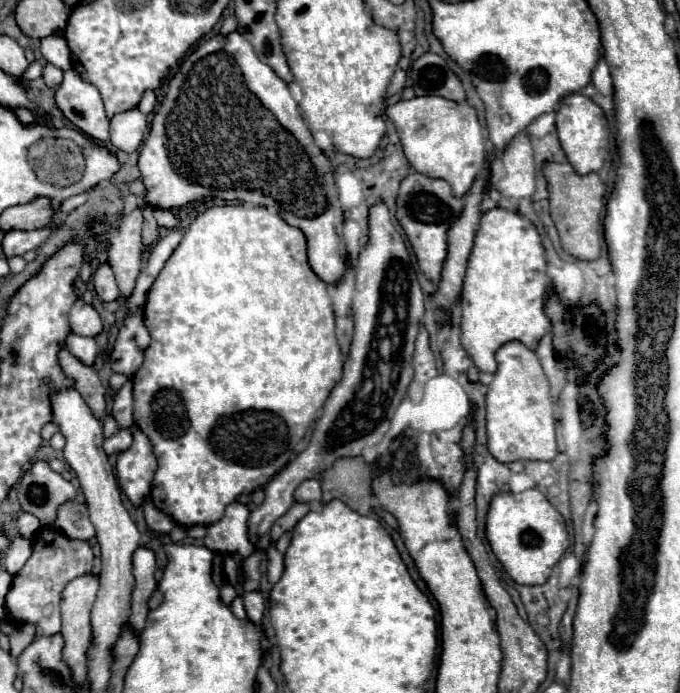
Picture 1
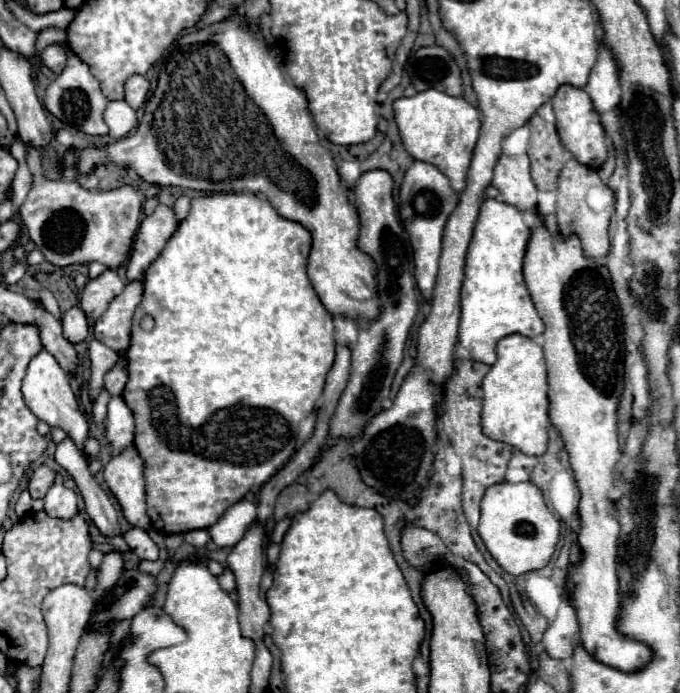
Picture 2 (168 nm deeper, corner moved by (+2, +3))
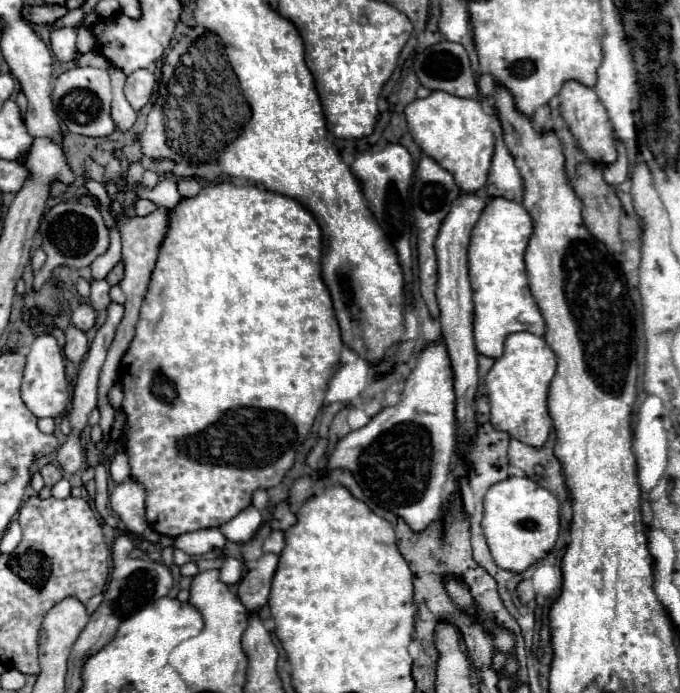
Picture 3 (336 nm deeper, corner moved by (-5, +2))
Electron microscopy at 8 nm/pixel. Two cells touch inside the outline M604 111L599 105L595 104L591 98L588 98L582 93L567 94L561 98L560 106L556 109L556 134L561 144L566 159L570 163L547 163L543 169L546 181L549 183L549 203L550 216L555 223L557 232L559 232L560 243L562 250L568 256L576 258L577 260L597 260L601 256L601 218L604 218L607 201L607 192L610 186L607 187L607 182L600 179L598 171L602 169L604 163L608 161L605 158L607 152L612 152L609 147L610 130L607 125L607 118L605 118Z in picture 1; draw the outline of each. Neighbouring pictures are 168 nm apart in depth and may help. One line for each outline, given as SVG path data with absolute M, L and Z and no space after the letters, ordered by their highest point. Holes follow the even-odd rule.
M582 93L563 96L560 106L556 109L556 134L558 134L559 143L571 167L581 175L598 173L608 161L605 154L612 152L609 147L610 130L603 112L599 105Z
M547 163L543 169L549 183L550 216L559 232L562 250L577 260L597 260L601 256L601 218L604 218L607 201L607 182L596 172L581 175L570 163Z

